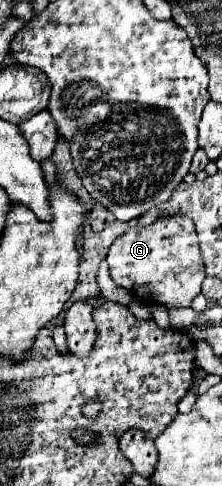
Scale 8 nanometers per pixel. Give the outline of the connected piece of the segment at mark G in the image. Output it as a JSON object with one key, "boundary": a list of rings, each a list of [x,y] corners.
{"boundary":[[[188,216],[158,218],[150,226],[134,226],[118,236],[106,256],[112,280],[144,302],[162,302],[166,308],[190,308],[206,278],[194,222]]]}

